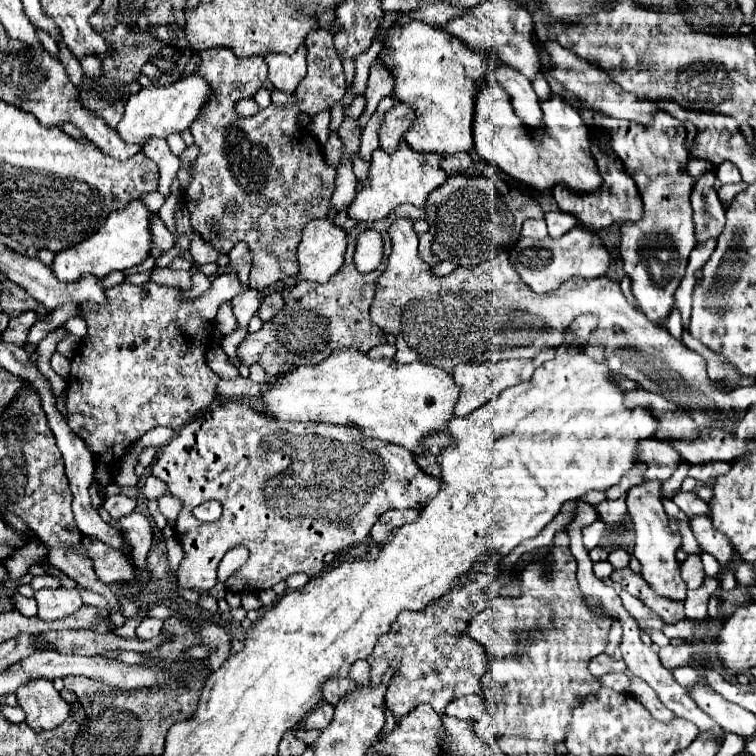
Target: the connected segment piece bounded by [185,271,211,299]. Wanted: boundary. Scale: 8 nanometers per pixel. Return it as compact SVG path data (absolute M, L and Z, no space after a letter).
M197 271L193 275L193 287L189 291L185 291L185 297L187 299L195 299L197 295L203 295L209 287L211 287L211 279L207 275L203 275L201 271Z

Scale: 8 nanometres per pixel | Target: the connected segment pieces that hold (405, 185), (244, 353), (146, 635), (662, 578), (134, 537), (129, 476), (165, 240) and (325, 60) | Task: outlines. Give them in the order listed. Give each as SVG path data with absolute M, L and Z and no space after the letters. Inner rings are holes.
M405 141L399 143L397 151L393 155L385 153L383 149L377 149L371 159L369 167L369 179L365 183L357 185L357 197L347 209L347 215L355 221L377 221L385 219L397 205L411 203L415 207L423 207L427 195L445 183L447 175L439 167L441 157L437 153L419 153L413 151Z
M357 223L347 233L349 243L345 253L345 265L327 283L321 285L313 281L299 281L295 287L281 293L285 297L285 309L275 315L273 321L263 323L259 331L247 333L245 339L239 343L237 357L243 365L249 367L259 361L265 367L267 377L271 379L289 367L321 363L325 357L331 355L333 349L349 347L367 353L371 347L385 343L385 331L373 325L369 317L369 307L375 295L377 277L385 271L387 259L381 259L381 265L367 275L359 273L353 265L355 243L365 227L365 223Z
M145 617L141 621L141 625L137 627L137 637L139 639L153 639L161 633L163 629L163 621L161 619L151 619L151 617Z
M645 481L641 485L631 487L627 495L627 507L629 507L629 517L635 529L635 537L637 537L633 555L641 563L641 577L649 581L651 589L655 593L661 593L661 597L685 601L687 585L679 575L679 561L677 561L681 537L677 537L669 529L669 515L665 513L661 503L661 481Z
M133 511L129 517L123 517L119 523L121 523L121 533L123 533L125 541L131 547L133 565L137 569L143 569L145 567L147 551L151 547L151 537L153 537L149 519L143 513Z
M137 439L137 441L133 443L133 447L129 449L129 453L123 457L123 461L121 461L119 469L117 469L117 475L115 475L115 483L117 483L117 485L121 485L121 487L135 487L135 485L137 485L139 477L135 475L135 467L137 467L137 463L139 463L139 453L141 453L143 449L145 449L143 443Z
M153 213L153 245L151 245L151 255L157 257L163 251L169 251L173 247L173 235L165 227L165 223L159 219L157 213Z
M317 29L309 33L309 37L305 39L305 45L307 45L307 75L301 79L299 87L295 89L293 103L287 109L279 109L277 105L271 103L267 109L261 109L257 115L245 117L245 119L235 113L237 99L233 95L227 97L227 93L235 87L235 75L243 73L243 69L251 69L251 65L261 65L259 55L237 57L231 49L225 49L225 47L197 51L201 59L197 65L197 73L201 73L201 77L205 77L205 81L209 83L211 97L201 107L201 115L197 117L197 121L193 121L193 125L189 127L193 133L195 145L199 147L199 155L191 169L191 179L189 179L187 189L183 191L181 203L189 211L193 229L215 249L229 253L239 241L245 241L251 247L253 289L263 289L281 279L297 275L299 271L297 245L301 241L301 231L309 221L327 217L329 201L335 189L335 173L337 173L335 167L327 165L319 143L313 137L303 135L303 131L297 125L297 117L301 113L315 115L341 101L347 89L343 63L337 57L337 51L333 47L333 35L329 35L327 31ZM209 221L213 221L217 229L209 231Z

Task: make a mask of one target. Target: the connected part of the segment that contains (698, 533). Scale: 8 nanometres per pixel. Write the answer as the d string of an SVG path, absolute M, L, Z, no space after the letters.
M707 515L691 517L689 524L695 539L705 553L715 555L721 565L727 565L733 559L733 547L729 545L727 537L713 527Z

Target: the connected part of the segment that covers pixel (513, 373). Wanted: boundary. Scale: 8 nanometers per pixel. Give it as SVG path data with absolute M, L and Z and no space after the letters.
M465 363L457 365L453 379L459 385L459 399L455 401L453 415L465 417L479 405L493 401L507 387L527 381L525 367L519 363Z

